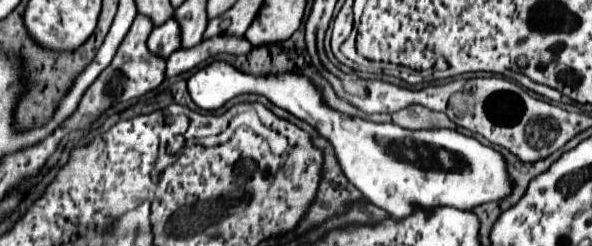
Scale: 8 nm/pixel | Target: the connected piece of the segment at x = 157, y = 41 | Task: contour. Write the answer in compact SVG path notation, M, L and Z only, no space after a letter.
M175 17L151 31L147 47L153 55L159 55L163 59L167 59L171 51L179 49L179 23L175 23Z

